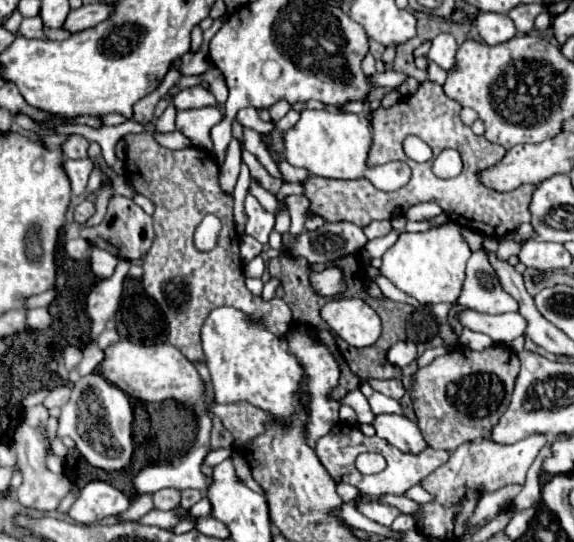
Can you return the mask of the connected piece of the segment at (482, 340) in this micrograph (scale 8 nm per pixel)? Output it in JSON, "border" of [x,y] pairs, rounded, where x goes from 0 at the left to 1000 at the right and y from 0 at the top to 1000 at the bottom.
{"border":[[[807,605],[807,613],[803,613],[803,624],[800,624],[800,631],[810,638],[810,642],[821,642],[821,646],[831,646],[831,649],[838,649],[841,642],[852,642],[852,638],[859,638],[859,627],[848,620],[848,616],[834,616],[834,613],[821,613],[821,609],[814,609],[814,605]]]}

